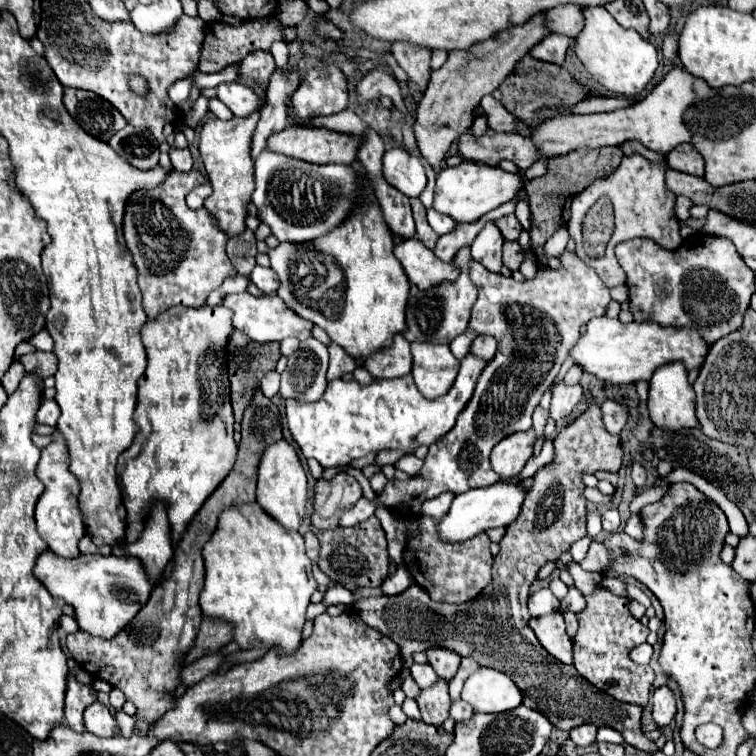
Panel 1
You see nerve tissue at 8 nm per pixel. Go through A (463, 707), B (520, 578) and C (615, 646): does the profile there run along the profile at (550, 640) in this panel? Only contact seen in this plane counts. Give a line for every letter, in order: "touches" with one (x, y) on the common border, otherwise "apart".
A: apart
B: touches (542, 645)
C: touches (572, 651)

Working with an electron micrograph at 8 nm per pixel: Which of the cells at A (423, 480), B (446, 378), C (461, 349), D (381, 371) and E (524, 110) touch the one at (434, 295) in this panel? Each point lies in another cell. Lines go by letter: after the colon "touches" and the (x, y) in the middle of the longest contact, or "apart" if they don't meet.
A: touches (477, 293)
B: touches (431, 342)
C: touches (455, 336)
D: touches (406, 338)
E: apart

